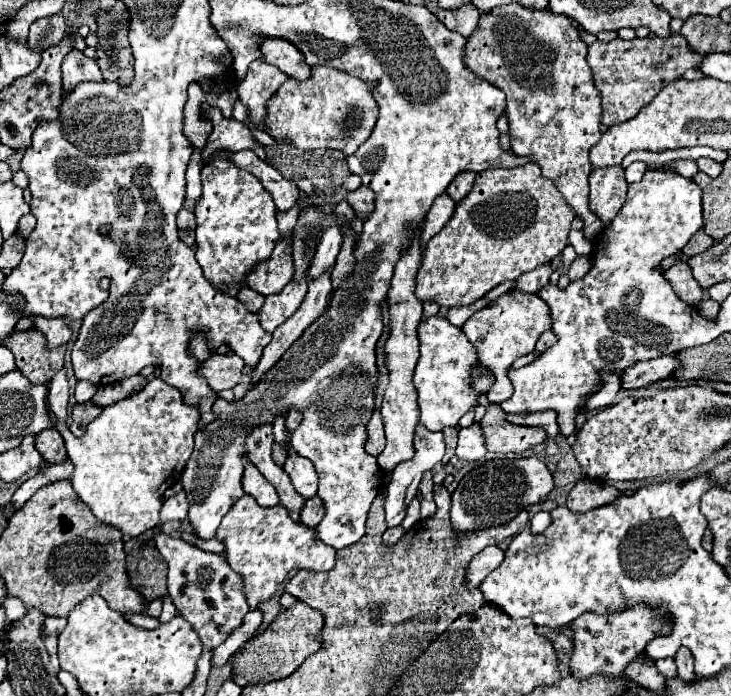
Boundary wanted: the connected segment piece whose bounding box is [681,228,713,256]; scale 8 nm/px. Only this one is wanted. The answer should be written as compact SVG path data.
M699 228L699 230L693 234L693 238L689 240L689 244L687 244L681 252L687 254L687 256L695 256L695 254L705 252L709 246L713 246L713 238L707 236L703 228Z

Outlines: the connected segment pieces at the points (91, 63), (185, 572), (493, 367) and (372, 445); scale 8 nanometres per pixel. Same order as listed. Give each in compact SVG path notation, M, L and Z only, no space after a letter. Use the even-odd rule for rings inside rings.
M71 50L63 60L63 88L65 94L73 92L81 82L103 82L101 70L93 58L83 56L81 50Z
M161 532L155 536L155 544L169 564L167 586L177 614L193 626L205 650L215 650L235 628L243 624L243 616L249 612L249 604L243 592L243 578L233 572L229 562L219 554L203 552L201 548L191 546L181 538L173 538Z
M517 290L503 294L501 298L497 298L495 302L485 306L483 310L475 312L463 324L463 332L469 338L469 342L475 346L479 362L495 374L495 384L487 394L489 402L503 402L513 394L511 380L507 378L509 366L517 358L521 358L525 354L531 354L535 350L537 338L545 330L551 330L551 324L553 322L551 322L549 304L544 302L537 294L523 294L523 292L517 292Z
M377 410L373 414L373 418L369 420L369 440L365 444L365 450L373 456L379 456L385 448L385 432L383 432L383 420L381 420L381 412Z

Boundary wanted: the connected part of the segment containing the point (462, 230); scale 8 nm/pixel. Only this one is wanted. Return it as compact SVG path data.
M535 162L505 170L485 170L477 174L473 190L465 196L457 208L451 224L435 234L423 252L423 264L417 272L417 298L421 302L435 302L439 306L465 306L483 298L491 288L505 280L517 280L521 274L549 264L567 246L567 234L571 230L573 210L567 208L561 192L541 176Z

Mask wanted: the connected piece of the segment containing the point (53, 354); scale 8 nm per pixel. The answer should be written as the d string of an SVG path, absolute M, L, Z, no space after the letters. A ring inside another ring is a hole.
M37 330L13 332L3 340L3 346L15 354L17 368L31 380L31 384L51 382L51 378L63 368L65 346L49 350L45 336Z

